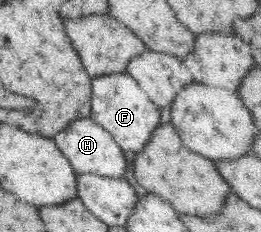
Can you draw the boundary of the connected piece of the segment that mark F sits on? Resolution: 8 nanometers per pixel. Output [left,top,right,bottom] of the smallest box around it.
[91,73,162,153]

